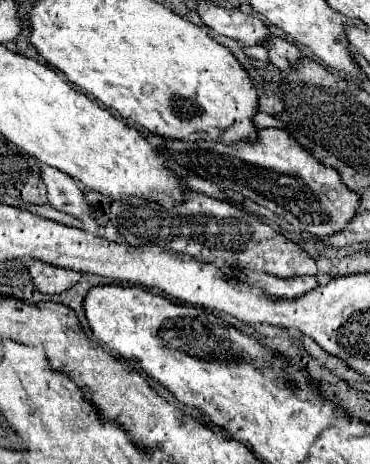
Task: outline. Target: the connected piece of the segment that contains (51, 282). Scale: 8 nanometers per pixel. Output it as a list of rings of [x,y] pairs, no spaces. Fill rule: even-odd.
[[[34,260],[28,266],[28,274],[30,274],[34,286],[42,294],[60,294],[80,280],[80,274],[74,272],[74,270],[58,268],[58,266],[52,266],[52,264],[38,262],[38,260]]]

